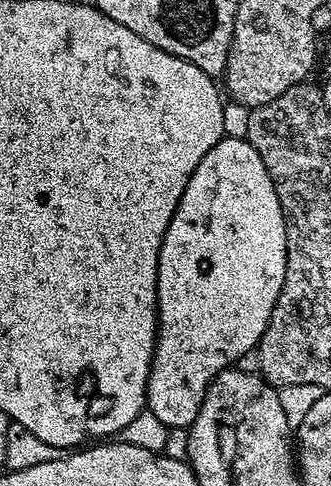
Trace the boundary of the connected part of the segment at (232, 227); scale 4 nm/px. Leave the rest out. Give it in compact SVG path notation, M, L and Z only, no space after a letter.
M226 136L199 160L195 172L191 172L191 180L187 180L187 188L183 188L183 196L173 213L171 224L167 224L167 232L161 238L161 247L157 253L157 347L153 349L153 365L144 379L144 405L151 412L155 412L158 420L174 431L184 431L193 425L195 416L199 416L201 401L205 399L207 388L219 372L230 369L240 363L244 354L250 353L261 341L263 332L271 320L271 312L275 308L275 300L279 300L279 292L283 288L285 269L287 268L287 232L285 231L285 217L283 208L279 204L279 196L275 192L275 184L271 184L271 176L259 160L259 152L255 152L253 145L244 137L232 138Z

